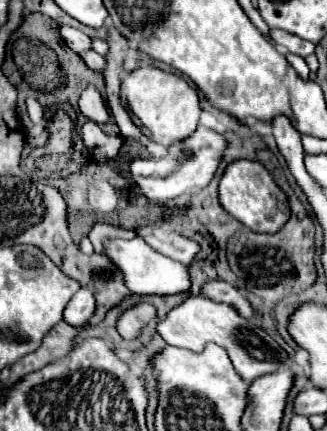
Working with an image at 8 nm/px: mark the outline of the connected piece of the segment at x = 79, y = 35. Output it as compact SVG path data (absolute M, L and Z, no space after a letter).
M60 25L60 37L62 37L64 43L66 43L72 51L76 51L78 55L82 55L84 51L90 49L90 37L84 35L82 31L70 27L70 25Z

